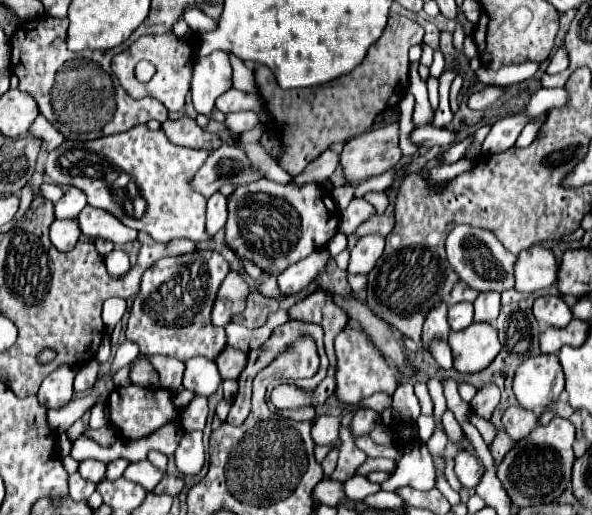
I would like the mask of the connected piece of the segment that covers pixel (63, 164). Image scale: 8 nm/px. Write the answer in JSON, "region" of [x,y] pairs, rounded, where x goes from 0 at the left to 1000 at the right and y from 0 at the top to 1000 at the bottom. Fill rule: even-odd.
{"region":[[[230,241],[216,256],[193,260],[193,264],[176,264],[176,268],[162,268],[162,272],[108,272],[95,291],[81,295],[81,307],[74,315],[74,338],[98,361],[115,357],[115,361],[135,365],[149,381],[152,400],[172,404],[172,408],[193,416],[206,435],[213,435],[233,450],[253,454],[264,470],[287,470],[294,462],[318,462],[324,470],[355,470],[348,443],[345,443],[348,439],[348,419],[345,419],[348,384],[341,377],[334,377],[331,369],[324,369],[324,361],[321,361],[331,330],[338,330],[348,303],[351,303],[351,291],[324,291],[324,287],[291,283],[284,276],[280,260],[257,256],[247,241]],[[186,326],[193,326],[196,334],[213,334],[230,353],[236,381],[247,388],[247,416],[240,423],[216,419],[209,412],[209,404],[193,388],[186,361],[179,353],[179,338]]]}

